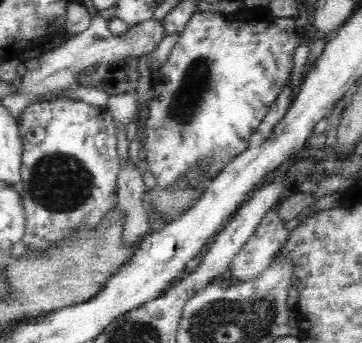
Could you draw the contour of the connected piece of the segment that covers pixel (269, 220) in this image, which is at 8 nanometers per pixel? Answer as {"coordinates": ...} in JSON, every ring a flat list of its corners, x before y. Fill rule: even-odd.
{"coordinates":[[280,206,266,212,263,220,252,232,242,250,232,259,228,277,246,281,254,279,269,267,270,260,288,240,288,231,280,219]]}

